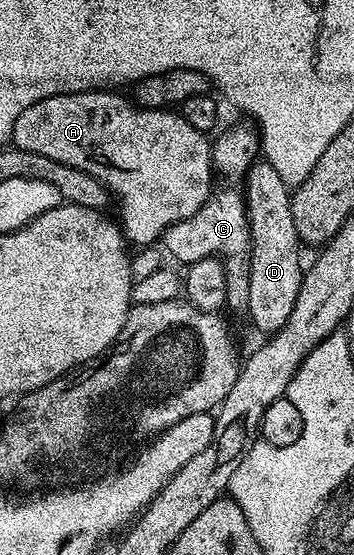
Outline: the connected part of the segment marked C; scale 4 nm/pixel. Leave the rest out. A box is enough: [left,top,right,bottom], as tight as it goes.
[160,124,260,297]

